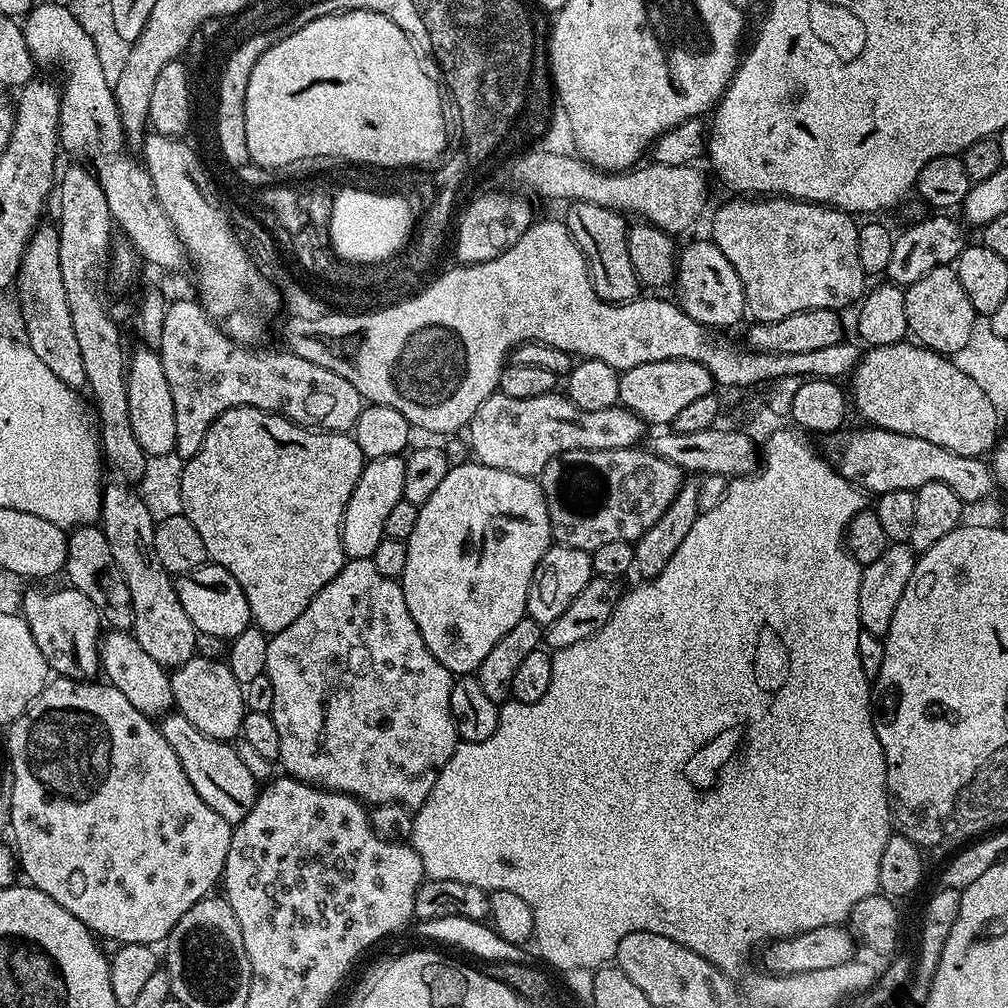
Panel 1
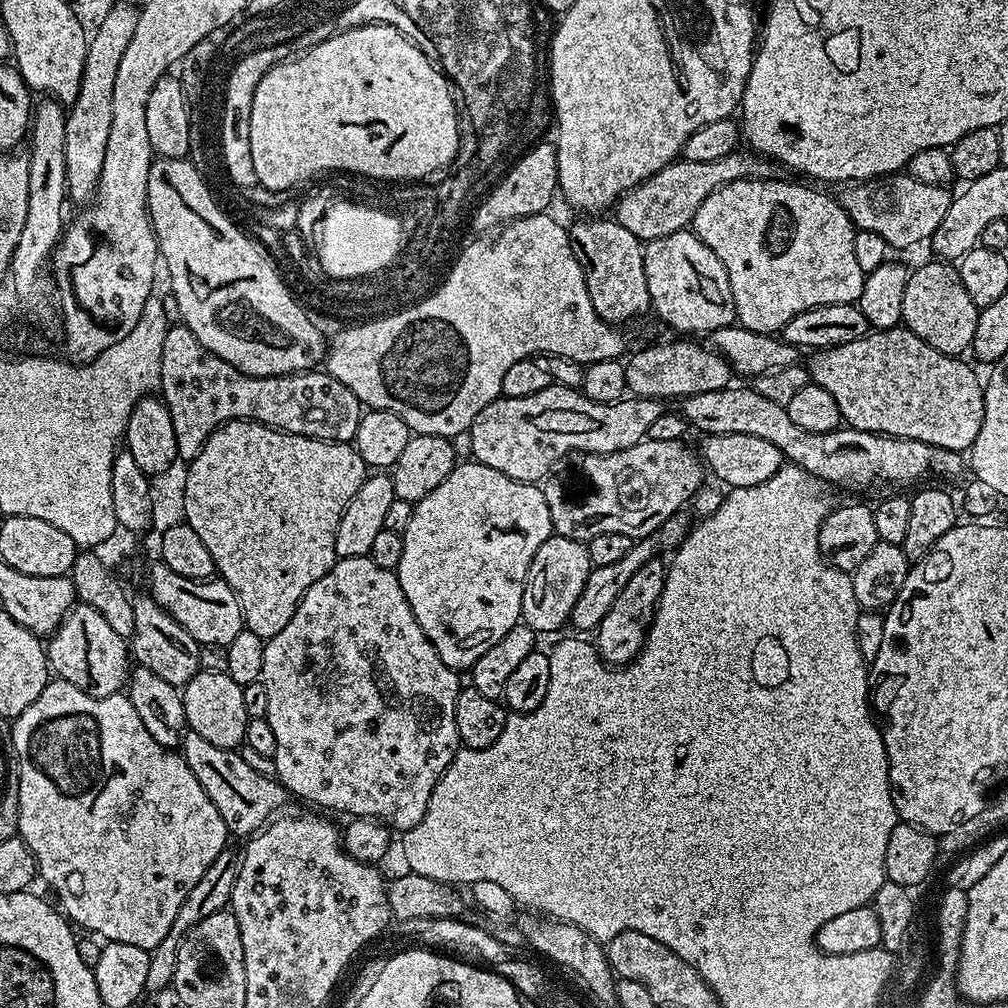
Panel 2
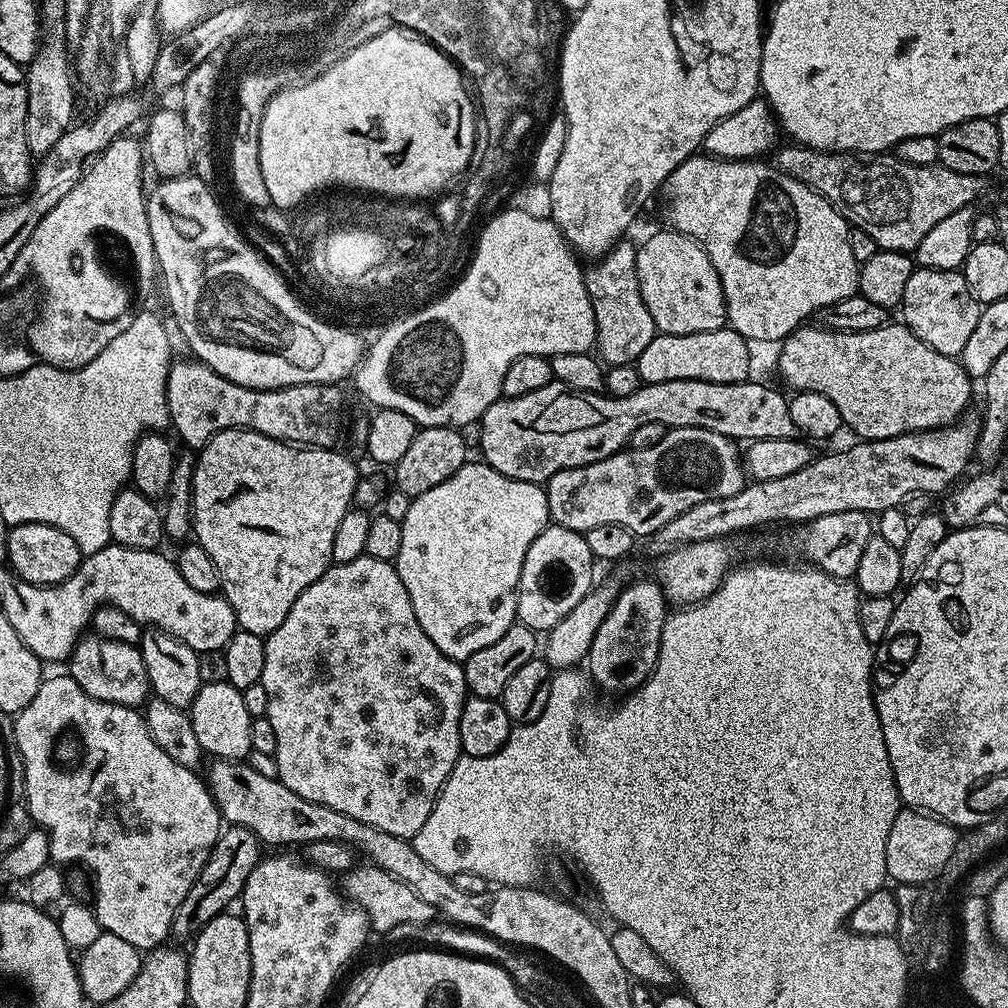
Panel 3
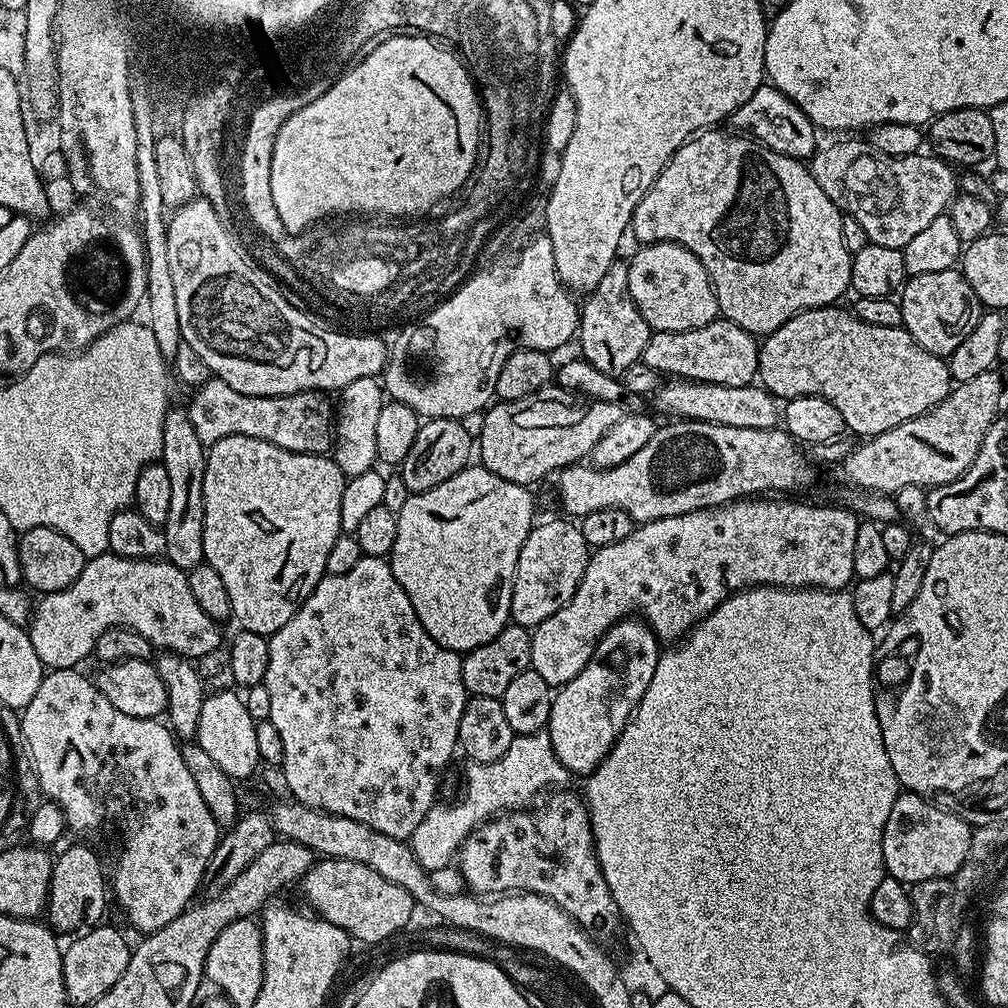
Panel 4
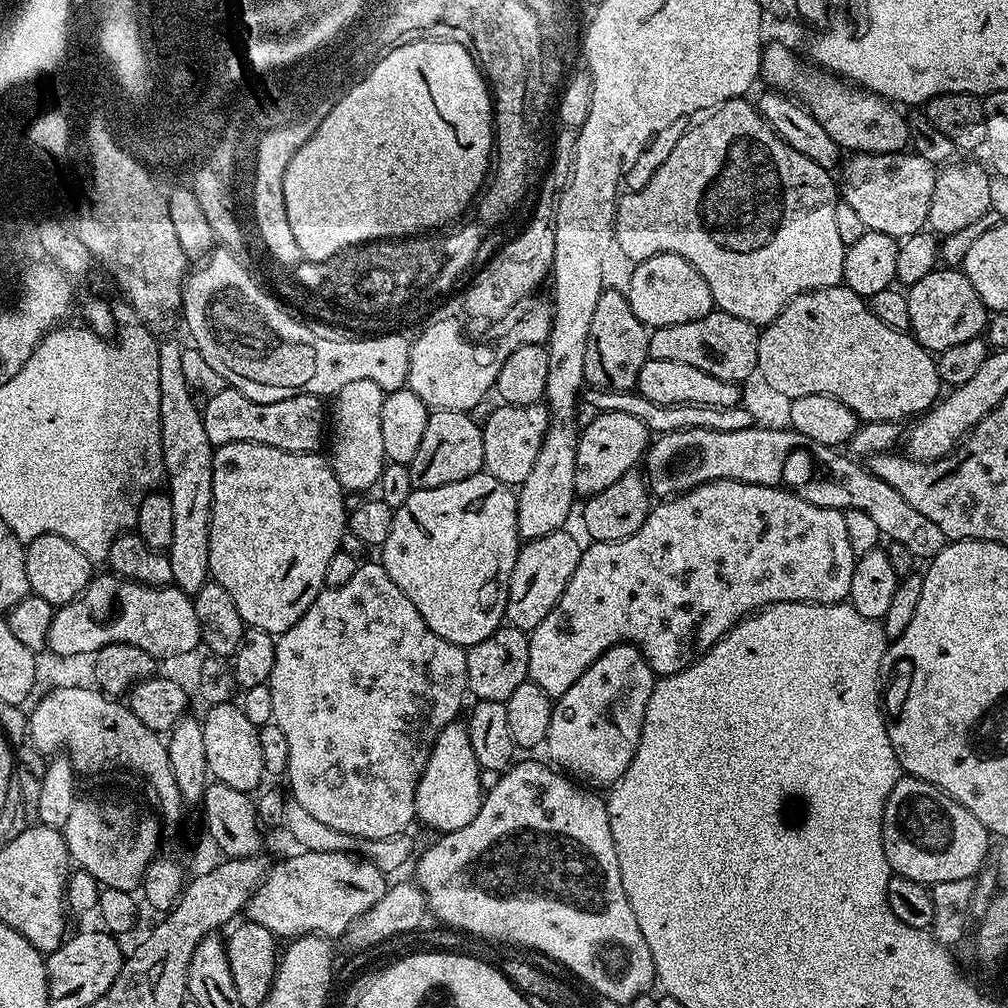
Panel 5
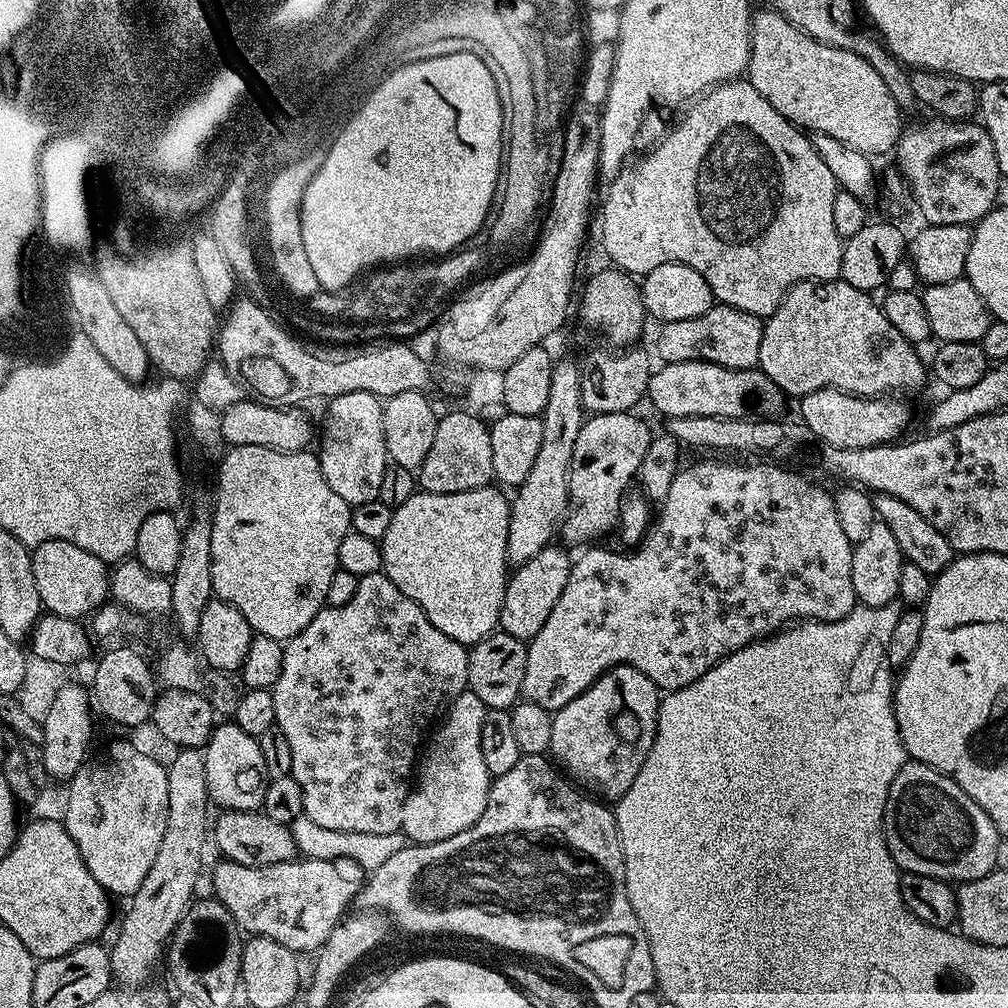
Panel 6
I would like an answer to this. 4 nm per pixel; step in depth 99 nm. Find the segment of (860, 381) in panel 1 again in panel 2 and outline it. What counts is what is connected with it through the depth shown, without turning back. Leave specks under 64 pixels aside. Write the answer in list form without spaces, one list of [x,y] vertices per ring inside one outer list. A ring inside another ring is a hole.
[[[897,326],[883,330],[872,330],[867,336],[858,338],[854,342],[846,342],[842,346],[834,346],[833,348],[821,348],[813,351],[809,356],[812,356],[808,360],[808,372],[812,375],[809,376],[811,383],[822,386],[822,390],[829,392],[834,398],[834,402],[838,402],[840,419],[847,427],[857,428],[863,432],[873,432],[879,436],[914,439],[918,442],[929,443],[930,446],[944,447],[946,450],[959,453],[963,453],[971,447],[982,427],[985,385],[982,383],[981,377],[976,377],[976,372],[967,364],[967,359],[959,356],[947,356],[938,350],[934,350],[934,346],[926,346],[926,342],[922,342],[922,338],[918,338],[906,327]]]

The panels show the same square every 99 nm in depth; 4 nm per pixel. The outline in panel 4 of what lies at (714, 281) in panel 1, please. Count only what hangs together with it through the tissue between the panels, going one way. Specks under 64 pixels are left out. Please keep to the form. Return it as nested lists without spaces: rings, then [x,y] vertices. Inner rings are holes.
[[[658,242],[637,247],[632,260],[627,261],[630,274],[630,298],[634,298],[634,306],[646,318],[653,332],[681,332],[682,330],[698,330],[698,326],[706,326],[720,316],[720,307],[714,294],[714,286],[708,277],[706,266],[698,262],[698,258],[686,246],[674,242]]]

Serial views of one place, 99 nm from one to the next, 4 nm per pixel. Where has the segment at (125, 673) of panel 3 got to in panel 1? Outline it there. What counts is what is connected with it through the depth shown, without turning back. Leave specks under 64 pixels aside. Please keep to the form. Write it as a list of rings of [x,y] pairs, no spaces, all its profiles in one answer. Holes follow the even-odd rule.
[[[71,586],[63,587],[25,587],[20,612],[34,634],[34,642],[38,642],[38,650],[42,650],[42,658],[46,658],[49,669],[57,677],[92,682],[102,672],[100,667],[102,639],[100,612],[94,606],[94,602],[86,598],[86,594],[82,594]]]

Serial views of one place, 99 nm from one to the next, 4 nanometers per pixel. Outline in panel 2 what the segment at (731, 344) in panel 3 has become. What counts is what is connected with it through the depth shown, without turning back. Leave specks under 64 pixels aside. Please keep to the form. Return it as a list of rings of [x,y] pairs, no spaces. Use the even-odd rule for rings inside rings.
[[[672,338],[661,344],[648,344],[633,351],[627,357],[624,369],[628,392],[641,400],[658,400],[669,402],[677,396],[706,394],[710,390],[722,390],[733,383],[734,373],[728,359],[721,356],[715,348],[707,343],[695,344],[692,338]]]

